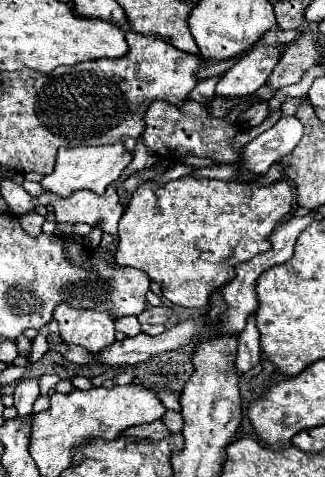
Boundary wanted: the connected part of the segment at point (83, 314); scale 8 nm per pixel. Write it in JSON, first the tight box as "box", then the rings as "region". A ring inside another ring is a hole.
{"box":[53,302,115,354],"region":[[[59,302],[53,318],[59,322],[61,340],[65,344],[77,344],[97,354],[115,342],[115,318],[103,314],[103,310],[77,310],[67,302]]]}

